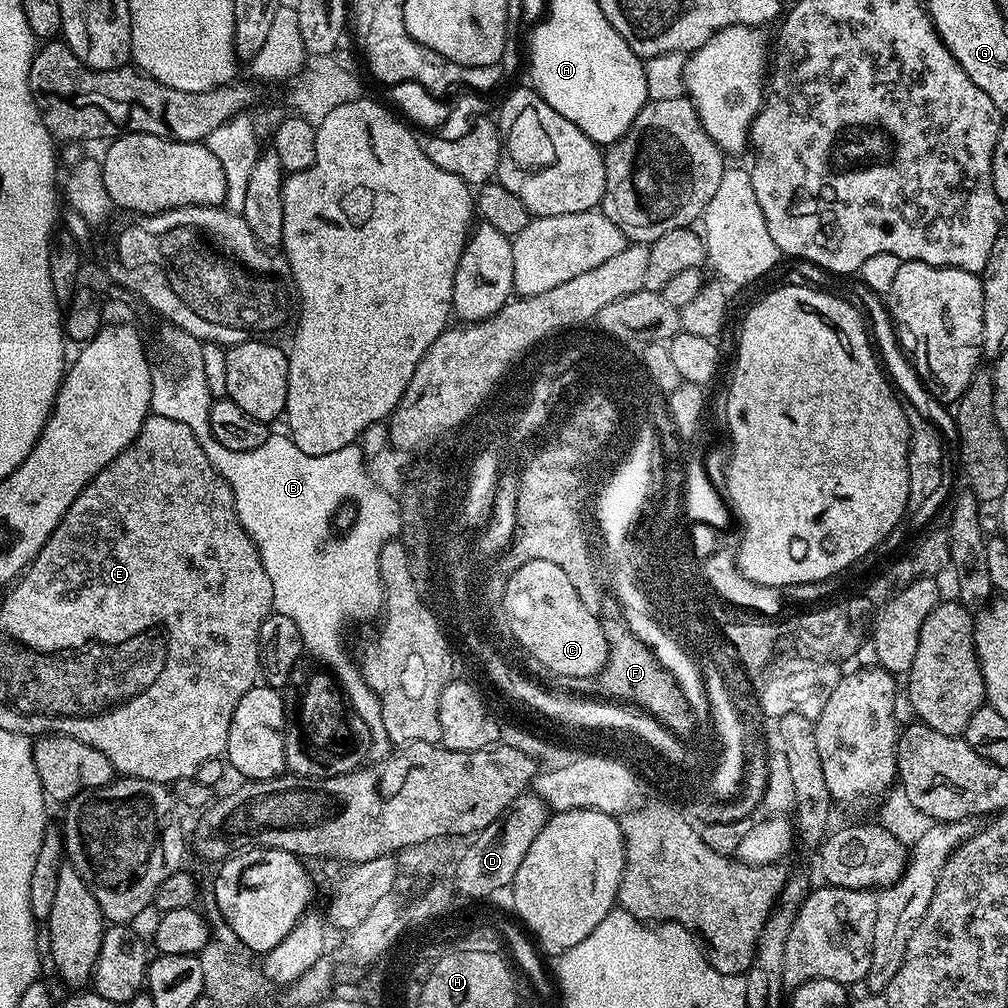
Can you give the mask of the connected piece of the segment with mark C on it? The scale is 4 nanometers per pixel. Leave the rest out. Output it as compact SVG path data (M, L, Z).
M525 560L517 572L503 581L504 614L514 638L532 648L543 664L553 664L556 672L577 672L581 678L595 677L607 662L609 637L604 636L597 613L578 598L570 578L554 562Z

